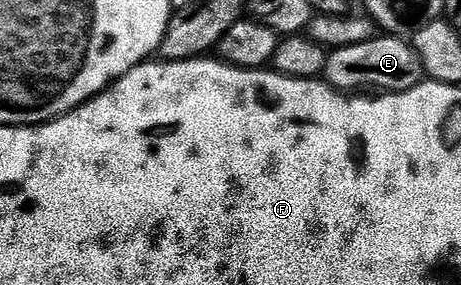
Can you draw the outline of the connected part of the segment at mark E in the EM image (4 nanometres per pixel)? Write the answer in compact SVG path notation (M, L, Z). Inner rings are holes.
M378 35L355 47L334 49L326 56L324 80L338 91L384 91L405 93L424 80L422 61L403 37Z

